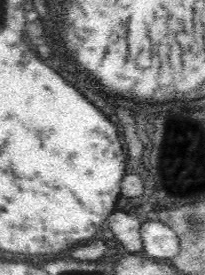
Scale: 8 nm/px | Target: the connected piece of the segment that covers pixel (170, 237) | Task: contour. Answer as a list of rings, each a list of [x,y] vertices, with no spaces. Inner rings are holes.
[[[142,219],[139,230],[143,241],[142,254],[148,258],[173,258],[180,251],[177,233],[159,220]]]

